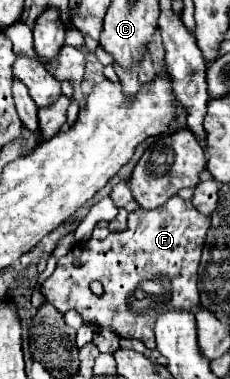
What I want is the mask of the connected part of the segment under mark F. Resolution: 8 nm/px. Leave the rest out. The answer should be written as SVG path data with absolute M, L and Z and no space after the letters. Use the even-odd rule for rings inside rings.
M176 195L156 209L140 207L128 215L128 227L124 231L110 233L102 241L88 239L76 243L76 247L58 261L54 273L40 285L40 291L46 297L46 301L54 305L58 311L64 313L74 309L82 315L84 321L98 327L110 327L118 337L132 337L146 343L148 349L154 349L156 347L154 325L162 311L168 309L194 311L200 305L198 265L200 265L200 253L204 247L208 227L210 227L210 217L200 215L190 201L184 201ZM72 259L80 259L80 265L74 265ZM92 279L98 279L104 285L102 295L94 295L90 291ZM144 287L158 287L156 295L150 295Z

